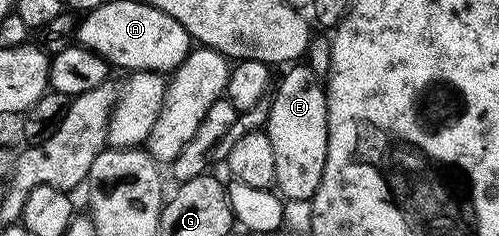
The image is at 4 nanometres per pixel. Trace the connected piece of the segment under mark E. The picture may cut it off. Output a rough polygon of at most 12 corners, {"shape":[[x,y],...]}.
{"shape":[[307,64],[288,70],[265,133],[274,185],[315,195],[325,172],[327,91]]}

